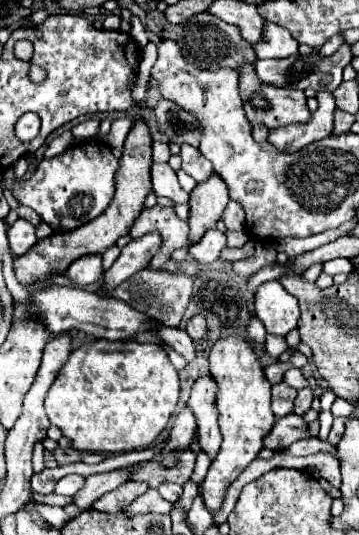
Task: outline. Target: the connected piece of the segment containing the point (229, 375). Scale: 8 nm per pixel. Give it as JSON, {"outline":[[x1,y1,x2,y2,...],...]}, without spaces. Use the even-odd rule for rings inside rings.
{"outline":[[222,337,218,339,208,355,210,377,216,381,216,405,220,411,220,431,222,447,216,461,210,465,208,475,202,483,204,505,210,513,216,513,222,505,228,485,244,471,244,467,258,457,262,451,262,439,270,433,276,417,270,409,270,381,264,375,264,367,254,353,252,345,242,337]]}

